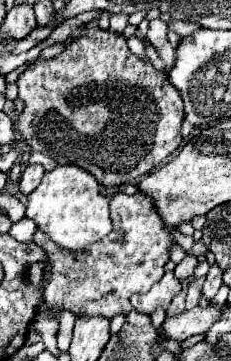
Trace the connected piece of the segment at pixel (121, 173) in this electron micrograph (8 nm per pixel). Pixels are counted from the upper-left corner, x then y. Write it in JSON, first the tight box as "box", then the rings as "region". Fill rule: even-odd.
{"box":[16,21,184,187],"region":[[[96,21],[76,39],[64,53],[54,59],[38,61],[18,77],[18,95],[24,101],[24,111],[18,115],[16,131],[30,145],[60,165],[78,165],[92,173],[104,187],[134,183],[160,167],[182,143],[180,123],[184,107],[180,93],[168,81],[168,75],[154,69],[152,63],[140,61],[126,45],[120,33],[104,31]]]}

